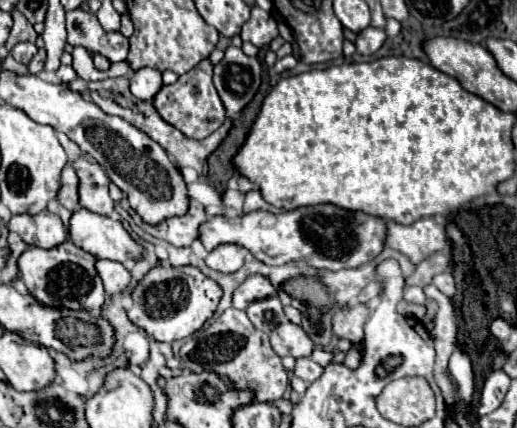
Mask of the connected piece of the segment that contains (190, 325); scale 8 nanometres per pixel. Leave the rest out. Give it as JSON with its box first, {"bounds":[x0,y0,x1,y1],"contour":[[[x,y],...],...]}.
{"bounds":[128,265,222,343],"contour":[[[156,265],[132,289],[132,307],[128,309],[128,319],[156,341],[172,343],[198,331],[216,311],[220,297],[222,289],[218,283],[208,279],[196,267],[166,269]]]}

